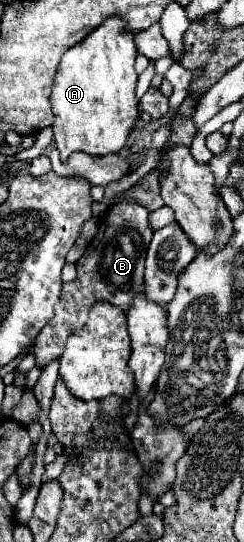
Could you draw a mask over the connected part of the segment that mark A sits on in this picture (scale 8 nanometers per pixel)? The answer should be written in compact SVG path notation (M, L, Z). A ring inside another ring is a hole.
M110 17L94 33L90 33L76 47L62 55L56 83L50 95L54 113L54 143L60 159L66 161L70 153L84 151L100 157L118 153L140 115L136 99L138 75L134 71L136 45L134 35L124 31L120 17Z

